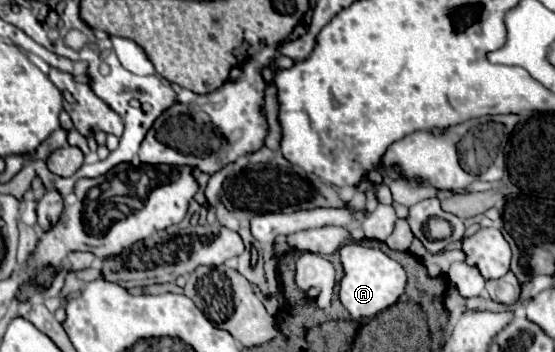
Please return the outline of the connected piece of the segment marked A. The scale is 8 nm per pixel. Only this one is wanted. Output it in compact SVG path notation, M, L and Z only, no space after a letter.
M354 243L346 245L344 249L346 249L346 261L344 261L346 275L340 281L340 303L350 313L350 317L354 321L370 319L380 311L388 309L390 305L394 305L404 293L404 285L406 285L404 269L380 249L370 249Z

